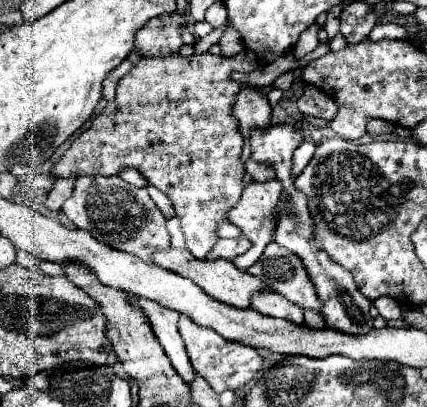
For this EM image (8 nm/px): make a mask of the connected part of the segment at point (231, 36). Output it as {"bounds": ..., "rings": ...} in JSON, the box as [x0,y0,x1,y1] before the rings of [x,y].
{"bounds":[218,28,244,56],"rings":[[[228,28],[228,30],[222,34],[218,46],[220,46],[222,54],[226,54],[226,56],[234,56],[234,54],[238,54],[238,52],[244,50],[244,44],[242,44],[242,40],[240,40],[240,32],[236,32],[234,28]]]}

